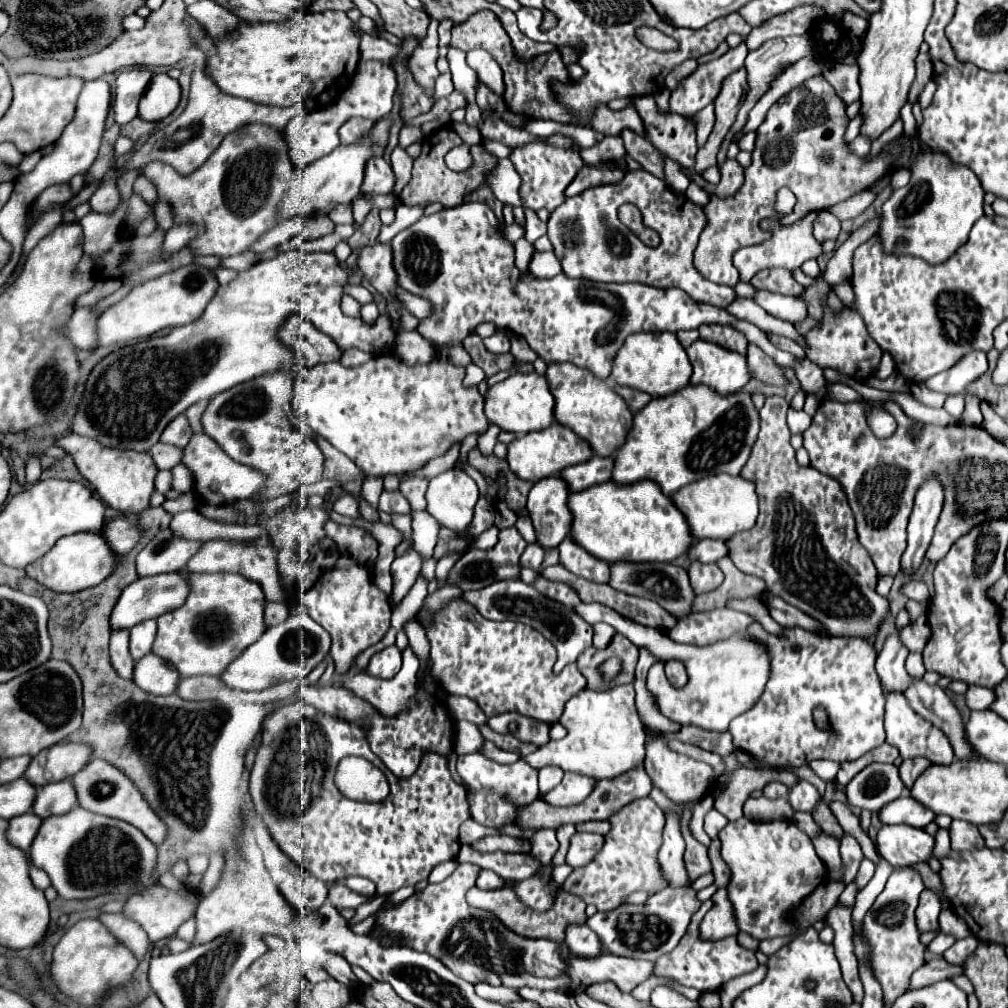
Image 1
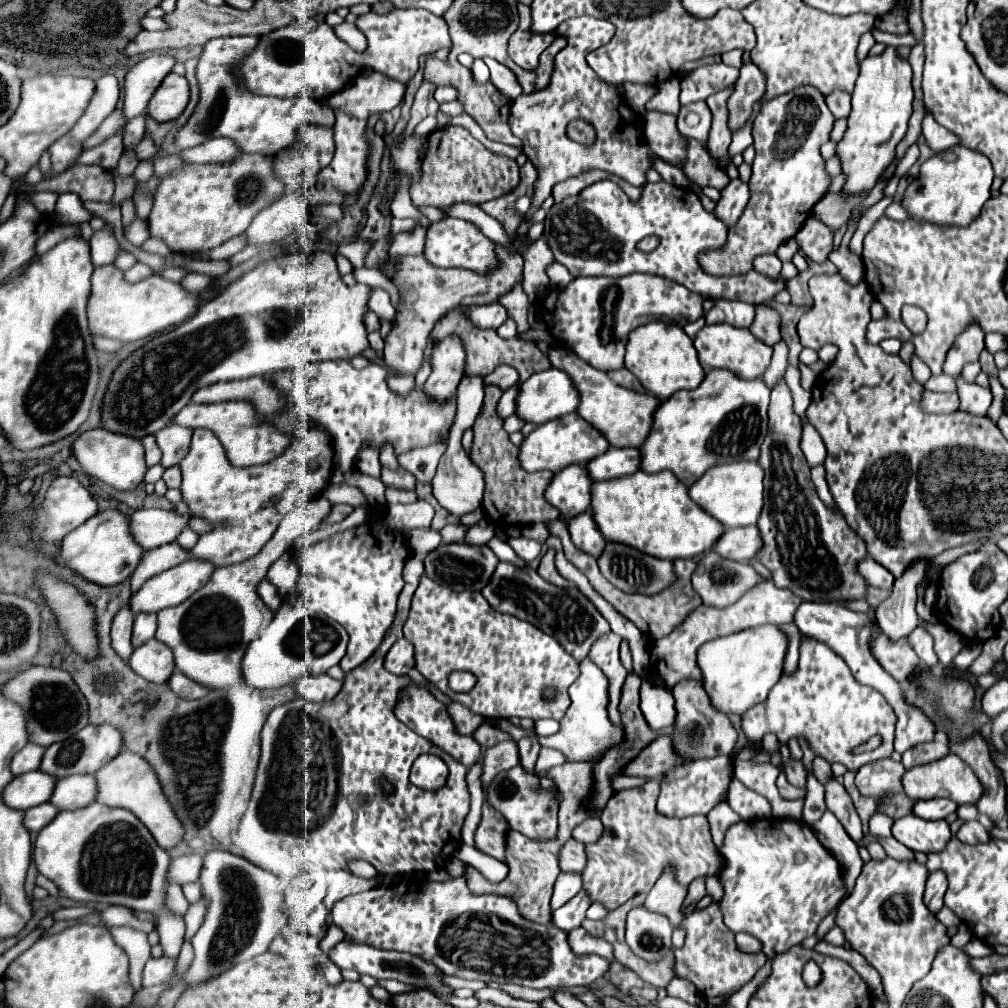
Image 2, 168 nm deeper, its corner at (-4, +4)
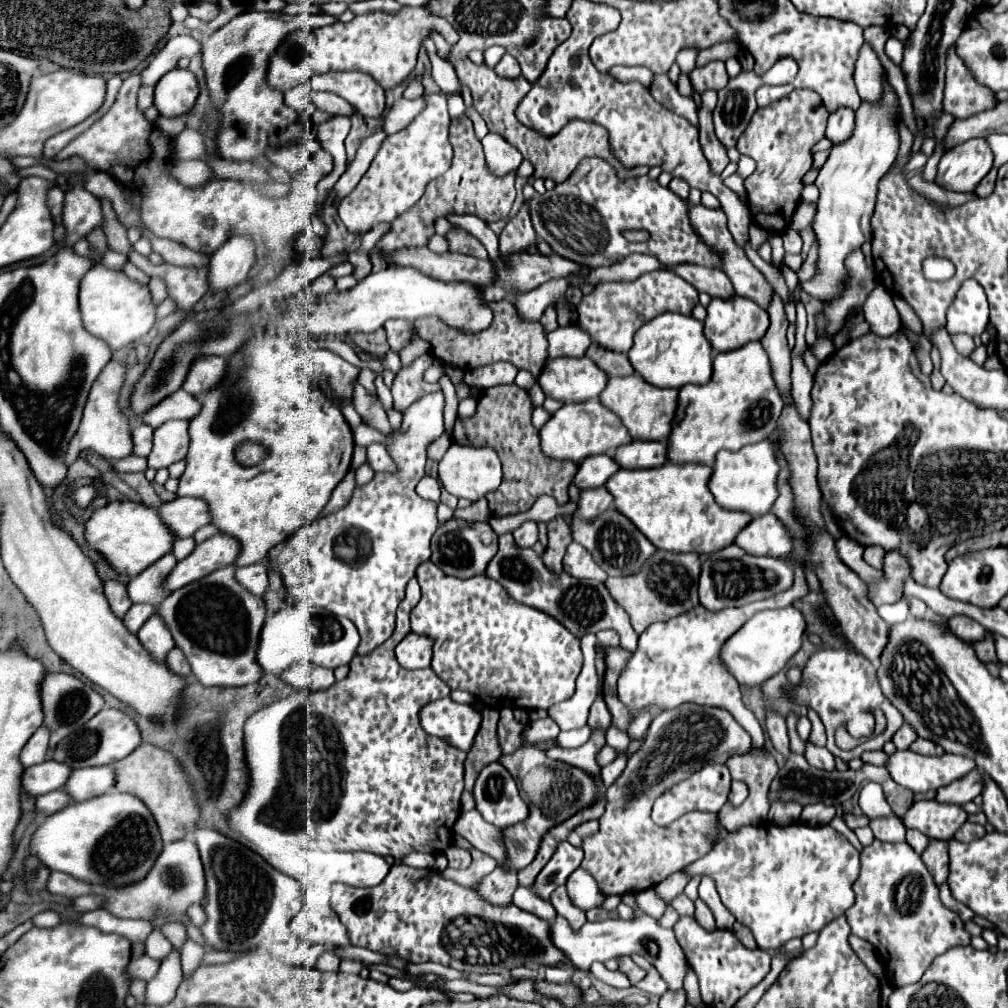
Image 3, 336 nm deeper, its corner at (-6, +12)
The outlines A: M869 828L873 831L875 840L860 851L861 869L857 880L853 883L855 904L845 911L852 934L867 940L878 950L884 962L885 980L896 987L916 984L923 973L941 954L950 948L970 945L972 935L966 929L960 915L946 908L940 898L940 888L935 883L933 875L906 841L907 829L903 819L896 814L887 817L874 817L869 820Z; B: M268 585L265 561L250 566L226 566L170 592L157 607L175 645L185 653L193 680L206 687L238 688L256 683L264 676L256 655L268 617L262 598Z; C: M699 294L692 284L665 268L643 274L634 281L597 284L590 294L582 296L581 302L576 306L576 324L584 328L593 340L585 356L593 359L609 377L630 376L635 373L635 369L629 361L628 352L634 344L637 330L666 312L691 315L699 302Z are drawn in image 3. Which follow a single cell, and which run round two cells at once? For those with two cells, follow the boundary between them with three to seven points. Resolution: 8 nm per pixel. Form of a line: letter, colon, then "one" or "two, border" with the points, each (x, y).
A: two, border (875, 839), (878, 838), (892, 842), (905, 841)
B: two, border (236, 567), (233, 576), (249, 592), (261, 597)
C: two, border (593, 343), (598, 343), (614, 351), (627, 353)

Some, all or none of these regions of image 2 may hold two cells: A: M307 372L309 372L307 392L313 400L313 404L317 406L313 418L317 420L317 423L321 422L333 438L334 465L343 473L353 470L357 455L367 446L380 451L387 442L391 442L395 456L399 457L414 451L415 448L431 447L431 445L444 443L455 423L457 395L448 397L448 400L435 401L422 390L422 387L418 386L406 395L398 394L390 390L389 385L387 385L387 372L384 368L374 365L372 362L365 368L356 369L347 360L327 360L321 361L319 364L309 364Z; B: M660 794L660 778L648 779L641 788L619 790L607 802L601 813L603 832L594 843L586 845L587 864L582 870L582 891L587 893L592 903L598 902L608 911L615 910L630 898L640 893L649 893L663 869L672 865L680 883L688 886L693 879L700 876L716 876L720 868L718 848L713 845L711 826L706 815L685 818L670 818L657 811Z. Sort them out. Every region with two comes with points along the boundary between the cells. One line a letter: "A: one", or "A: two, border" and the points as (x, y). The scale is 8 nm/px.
A: one
B: one

